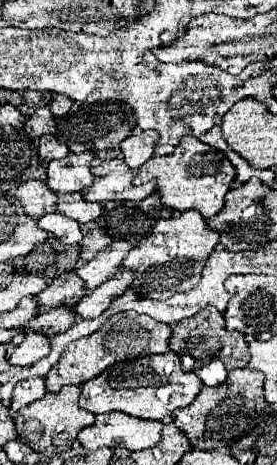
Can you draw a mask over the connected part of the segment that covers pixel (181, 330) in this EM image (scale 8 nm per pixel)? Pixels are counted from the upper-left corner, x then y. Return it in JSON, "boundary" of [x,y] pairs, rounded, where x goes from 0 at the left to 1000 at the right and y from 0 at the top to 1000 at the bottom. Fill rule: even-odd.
{"boundary":[[[751,658],[722,667],[708,680],[671,684],[664,692],[643,692],[621,710],[614,748],[650,766],[664,796],[715,796],[729,783],[751,783],[765,770],[794,770],[823,796],[845,791],[888,791],[903,778],[903,753],[881,718],[830,714],[809,701],[809,680],[780,662]]]}

